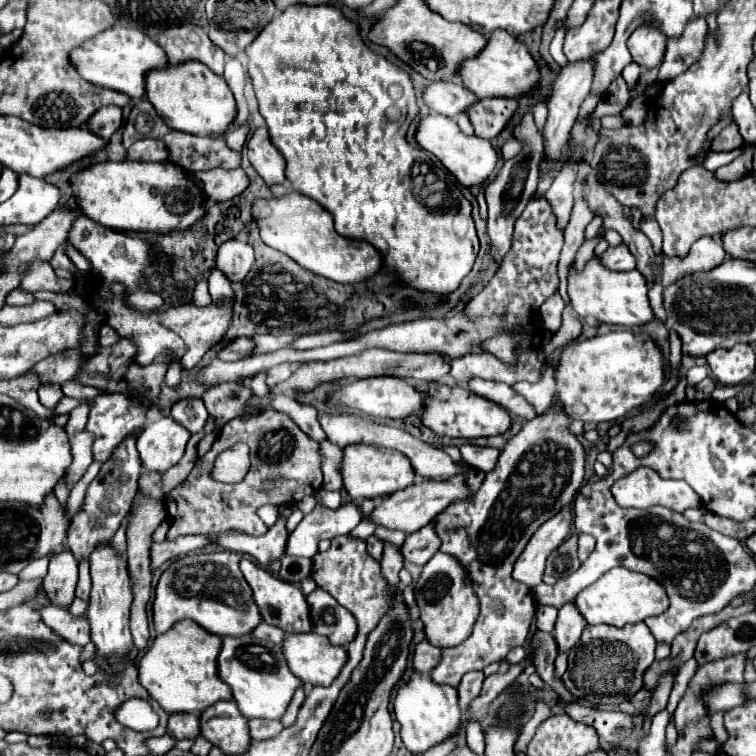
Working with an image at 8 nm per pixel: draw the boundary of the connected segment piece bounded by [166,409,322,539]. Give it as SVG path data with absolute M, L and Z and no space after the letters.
M268 409L266 413L254 417L230 419L220 429L218 439L214 441L210 451L226 451L238 441L244 441L250 447L252 455L252 467L244 481L236 485L212 485L212 459L206 459L206 455L202 459L198 457L186 481L166 497L166 509L172 521L166 539L176 539L180 535L194 533L218 535L230 529L238 529L240 533L250 535L262 535L266 533L266 525L258 521L256 515L256 509L260 505L284 505L300 501L304 495L314 495L322 487L320 443L310 439L286 413Z

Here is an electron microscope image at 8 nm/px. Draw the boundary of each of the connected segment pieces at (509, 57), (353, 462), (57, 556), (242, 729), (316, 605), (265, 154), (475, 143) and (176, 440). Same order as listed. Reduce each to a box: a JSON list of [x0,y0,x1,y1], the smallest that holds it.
[[460,31,540,97],[342,445,416,503],[44,547,78,607],[200,701,252,755],[308,589,358,645],[248,127,286,187],[416,115,498,187],[138,417,190,473]]

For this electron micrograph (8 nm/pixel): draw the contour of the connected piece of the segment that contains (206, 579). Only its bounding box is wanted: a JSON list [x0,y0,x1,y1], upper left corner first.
[154,551,262,637]

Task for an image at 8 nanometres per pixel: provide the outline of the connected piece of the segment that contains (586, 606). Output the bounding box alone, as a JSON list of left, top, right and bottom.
[574,567,668,627]

